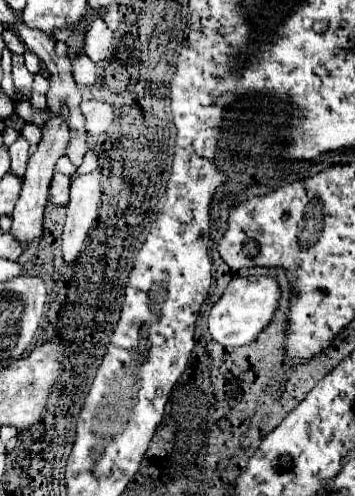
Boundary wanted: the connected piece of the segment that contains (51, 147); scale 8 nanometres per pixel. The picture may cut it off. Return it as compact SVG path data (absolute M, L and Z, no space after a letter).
M61 106L61 112L59 114L53 114L49 116L45 122L43 122L43 138L41 142L37 144L37 152L29 158L29 164L27 164L27 172L23 176L23 188L21 188L21 194L17 198L17 204L15 204L15 210L13 210L13 226L11 226L11 232L13 236L17 236L17 240L21 242L21 246L25 248L33 238L41 236L43 232L43 210L45 210L45 204L47 204L47 194L49 194L49 182L53 178L53 172L55 172L55 164L61 156L65 156L67 152L67 146L69 146L69 124L67 124L67 118L69 118L69 110L67 106Z

